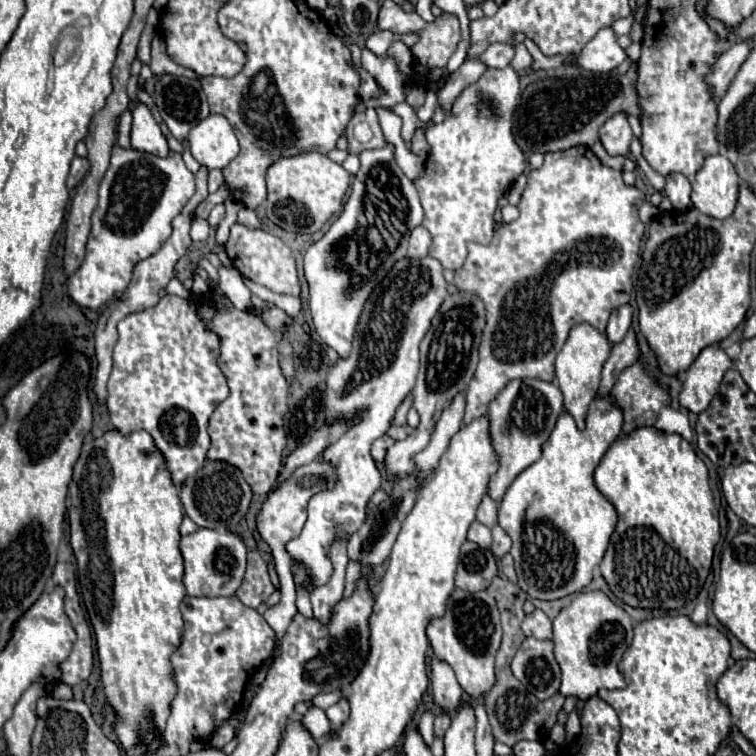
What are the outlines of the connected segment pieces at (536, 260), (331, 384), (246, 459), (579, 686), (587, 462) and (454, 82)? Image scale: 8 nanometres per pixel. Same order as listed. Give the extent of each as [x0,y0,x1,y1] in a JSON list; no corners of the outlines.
[[454,147,644,425],[286,257,446,591],[208,291,288,493],[554,591,634,701],[498,397,622,601],[436,59,484,111]]

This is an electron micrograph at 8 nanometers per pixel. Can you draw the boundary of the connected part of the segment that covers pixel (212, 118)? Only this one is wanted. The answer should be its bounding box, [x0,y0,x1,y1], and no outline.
[190,115,238,169]

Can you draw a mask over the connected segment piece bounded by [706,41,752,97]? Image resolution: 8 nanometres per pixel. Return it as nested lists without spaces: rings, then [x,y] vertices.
[[[736,41],[728,51],[724,51],[718,57],[718,61],[712,65],[712,69],[706,77],[706,83],[712,87],[714,97],[722,97],[726,93],[730,81],[734,79],[736,71],[748,57],[750,49],[752,49],[752,41]]]

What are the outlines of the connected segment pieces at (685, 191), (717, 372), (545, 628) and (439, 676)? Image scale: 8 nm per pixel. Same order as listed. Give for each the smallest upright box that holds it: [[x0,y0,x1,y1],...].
[[664,173,692,211],[680,347,732,415],[522,609,552,639],[432,659,462,715]]

